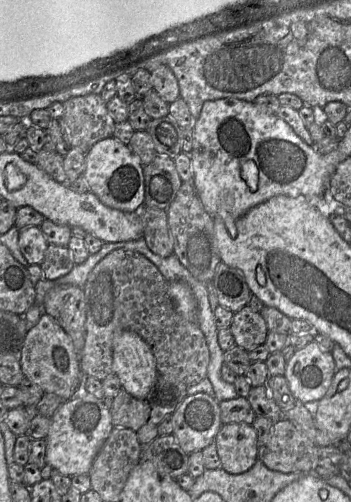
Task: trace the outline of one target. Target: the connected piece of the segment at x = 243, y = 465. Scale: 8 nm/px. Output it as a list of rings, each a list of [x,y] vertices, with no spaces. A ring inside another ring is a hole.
[[[247,423],[222,424],[214,442],[221,467],[228,473],[244,473],[259,458],[256,430]]]

